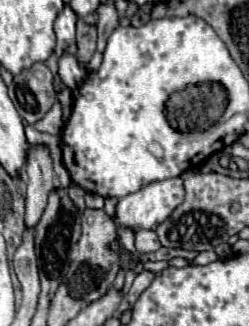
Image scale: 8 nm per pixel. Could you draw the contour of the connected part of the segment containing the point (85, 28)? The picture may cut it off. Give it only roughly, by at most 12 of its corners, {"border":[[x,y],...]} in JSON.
{"border":[[76,21],[76,59],[88,63],[96,51],[96,25]]}

